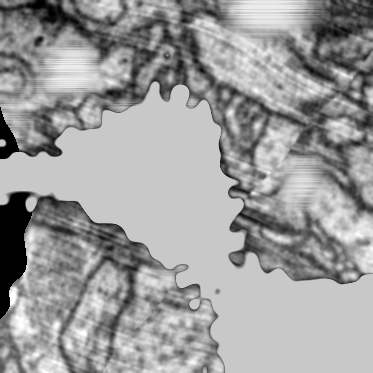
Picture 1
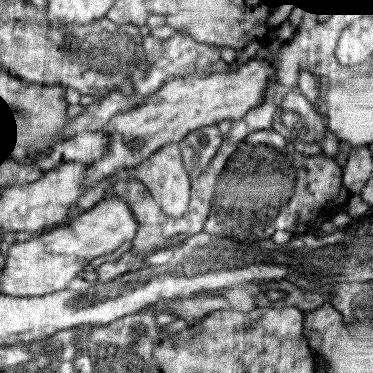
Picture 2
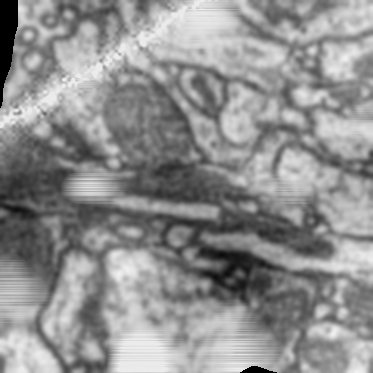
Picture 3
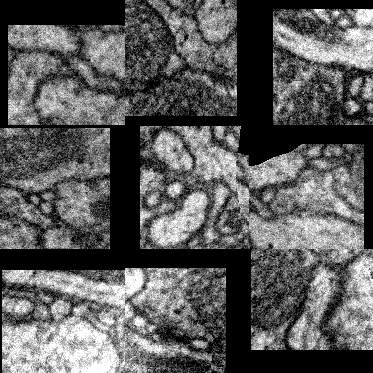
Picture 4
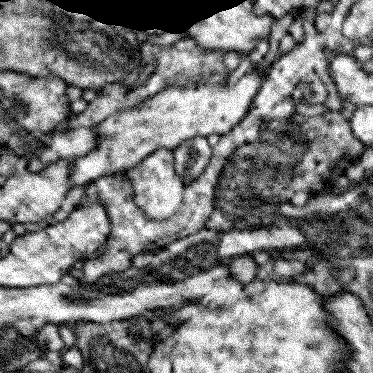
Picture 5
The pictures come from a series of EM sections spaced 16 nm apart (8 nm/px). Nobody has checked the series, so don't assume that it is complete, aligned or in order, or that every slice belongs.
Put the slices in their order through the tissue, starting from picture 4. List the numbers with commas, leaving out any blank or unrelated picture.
4, 5, 3, 2, 1

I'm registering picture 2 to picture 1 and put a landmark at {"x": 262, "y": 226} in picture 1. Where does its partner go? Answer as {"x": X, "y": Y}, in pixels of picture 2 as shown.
{"x": 172, "y": 249}

